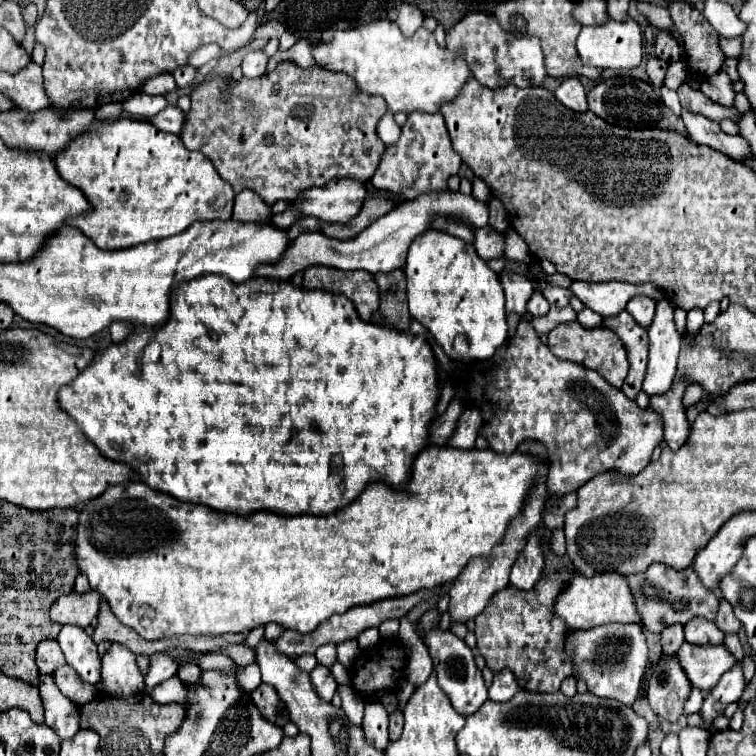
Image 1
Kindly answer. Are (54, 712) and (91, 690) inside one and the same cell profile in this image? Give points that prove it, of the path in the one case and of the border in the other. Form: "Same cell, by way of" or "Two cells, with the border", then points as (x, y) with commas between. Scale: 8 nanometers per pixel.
Two cells, with the border (52, 675), (59, 691), (78, 706)

